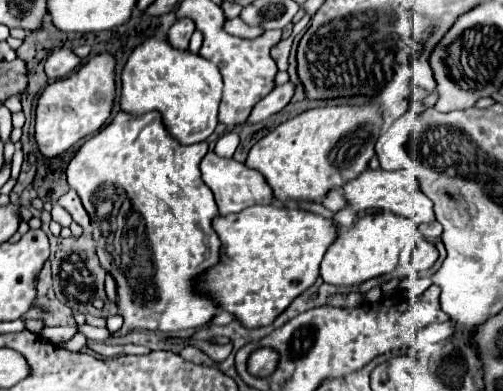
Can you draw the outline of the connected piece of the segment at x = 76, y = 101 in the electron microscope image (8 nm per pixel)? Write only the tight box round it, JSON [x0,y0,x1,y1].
[36,54,116,158]

